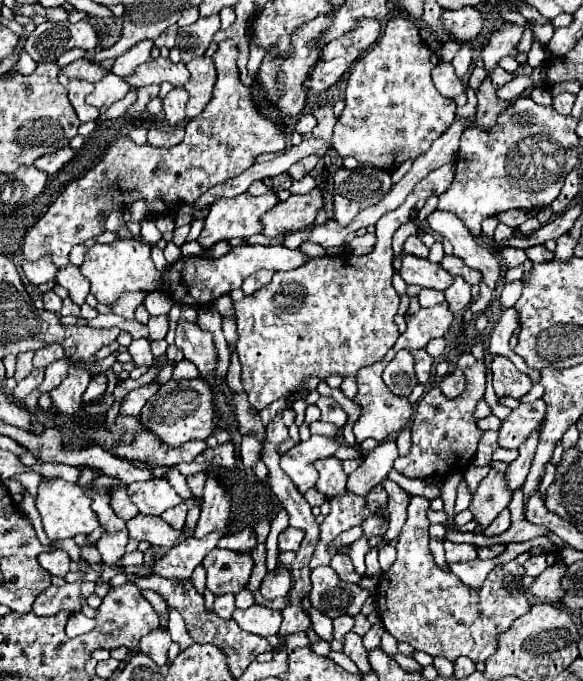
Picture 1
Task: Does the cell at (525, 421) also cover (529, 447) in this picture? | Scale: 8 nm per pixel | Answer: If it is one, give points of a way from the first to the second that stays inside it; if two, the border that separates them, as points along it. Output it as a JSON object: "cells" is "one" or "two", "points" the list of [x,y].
{"cells":"two","points":[[518,449],[523,445],[523,442],[526,442],[528,435],[531,434],[531,432],[535,430],[536,427],[541,426]]}

